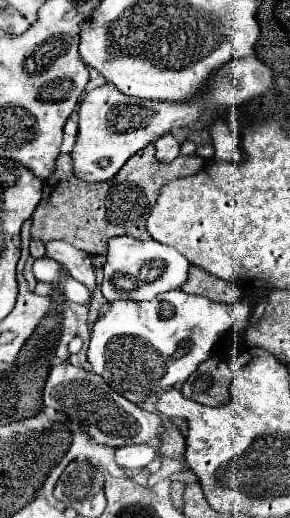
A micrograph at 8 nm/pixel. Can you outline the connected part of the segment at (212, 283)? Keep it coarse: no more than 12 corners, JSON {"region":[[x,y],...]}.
{"region":[[191,265],[185,293],[221,301],[225,283]]}

